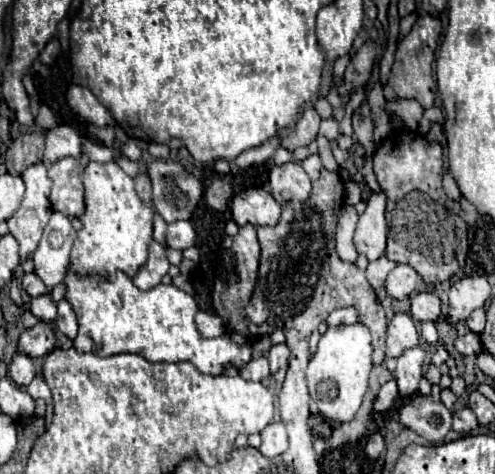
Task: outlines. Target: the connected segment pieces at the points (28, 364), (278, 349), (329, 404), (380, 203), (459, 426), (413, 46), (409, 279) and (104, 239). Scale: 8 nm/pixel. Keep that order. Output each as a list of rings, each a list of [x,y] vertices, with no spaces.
[[[16,354],[8,366],[10,370],[10,378],[18,384],[18,386],[28,386],[36,374],[36,368],[30,360],[30,356],[26,354]]]
[[[276,344],[270,348],[268,352],[268,362],[270,362],[270,370],[276,372],[280,368],[284,368],[288,364],[288,356],[290,356],[290,350],[286,348],[286,344]]]
[[[352,324],[352,326],[328,328],[328,330],[320,336],[318,346],[316,346],[316,352],[312,354],[312,358],[310,358],[310,362],[308,362],[308,370],[306,370],[308,392],[310,392],[310,398],[318,404],[320,414],[322,414],[326,420],[330,420],[330,422],[350,422],[350,420],[356,416],[360,404],[364,402],[364,396],[366,396],[368,386],[370,386],[370,375],[368,380],[368,374],[370,374],[370,370],[372,370],[374,366],[378,365],[374,365],[374,363],[372,365],[370,330],[368,330],[366,326],[362,326],[362,324]]]
[[[370,190],[368,206],[358,220],[354,234],[356,250],[364,254],[368,260],[376,260],[386,254],[388,224],[384,218],[384,210],[386,210],[386,194],[382,190],[380,192]]]
[[[464,406],[464,408],[454,410],[454,424],[452,424],[452,428],[456,432],[460,432],[460,434],[470,434],[470,432],[474,432],[478,428],[478,420],[476,420],[474,412],[468,406]]]
[[[426,14],[426,16],[420,16],[416,20],[416,24],[412,26],[410,34],[404,36],[398,42],[396,60],[394,60],[390,76],[388,76],[388,86],[396,92],[398,98],[414,98],[424,108],[432,108],[432,104],[434,104],[434,92],[436,92],[432,64],[434,64],[434,52],[436,52],[436,46],[438,46],[440,32],[442,32],[440,20]]]
[[[396,264],[396,268],[388,274],[386,278],[386,292],[392,298],[408,298],[418,282],[418,274],[414,268],[410,268],[408,264]]]
[[[88,162],[82,174],[84,182],[84,200],[86,200],[86,212],[80,218],[82,230],[78,232],[78,238],[72,248],[72,268],[80,274],[102,274],[108,278],[114,278],[116,270],[126,272],[128,276],[134,276],[134,272],[146,262],[146,244],[152,240],[152,208],[146,208],[142,200],[136,196],[132,178],[116,164],[116,162]]]

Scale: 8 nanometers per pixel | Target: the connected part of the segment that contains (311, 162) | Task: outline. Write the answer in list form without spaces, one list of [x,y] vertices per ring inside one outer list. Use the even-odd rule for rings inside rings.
[[[312,154],[312,156],[308,156],[306,160],[302,160],[302,168],[306,170],[306,174],[308,174],[312,180],[316,180],[318,174],[320,174],[320,168],[322,168],[320,156],[318,156],[318,154]]]

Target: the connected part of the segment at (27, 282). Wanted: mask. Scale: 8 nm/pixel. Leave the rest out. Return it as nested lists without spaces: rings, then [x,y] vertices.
[[[26,274],[26,276],[22,278],[22,286],[24,286],[24,290],[28,292],[30,298],[38,298],[38,296],[42,296],[42,294],[48,292],[46,286],[42,284],[42,280],[38,280],[36,274]]]

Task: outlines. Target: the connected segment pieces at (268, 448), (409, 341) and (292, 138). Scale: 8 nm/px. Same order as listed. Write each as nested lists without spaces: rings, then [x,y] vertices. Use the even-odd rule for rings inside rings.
[[[272,422],[268,424],[262,432],[262,446],[258,448],[262,452],[262,456],[266,458],[274,458],[280,456],[286,448],[288,448],[288,434],[282,422]]]
[[[404,312],[394,314],[386,328],[386,354],[398,358],[398,352],[404,352],[414,344],[420,344],[420,340],[418,340],[418,328],[410,318],[410,314]]]
[[[306,108],[306,110],[300,114],[296,126],[282,138],[280,144],[282,144],[286,150],[296,150],[296,148],[300,148],[300,146],[308,146],[308,144],[316,138],[318,126],[320,126],[320,116],[318,116],[318,112],[316,112],[314,108]]]

